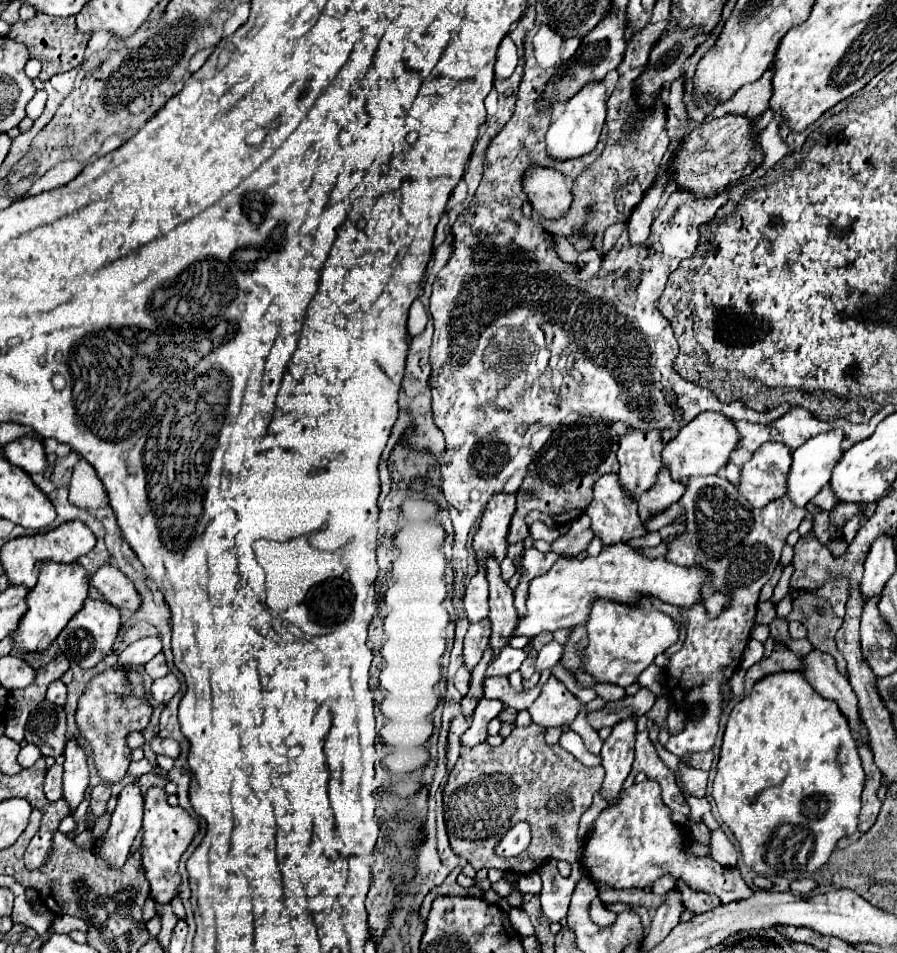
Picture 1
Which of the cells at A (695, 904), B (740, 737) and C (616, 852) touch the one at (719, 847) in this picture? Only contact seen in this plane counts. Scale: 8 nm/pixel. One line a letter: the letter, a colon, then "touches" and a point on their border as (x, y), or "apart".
A: apart
B: touches (736, 845)
C: touches (723, 865)

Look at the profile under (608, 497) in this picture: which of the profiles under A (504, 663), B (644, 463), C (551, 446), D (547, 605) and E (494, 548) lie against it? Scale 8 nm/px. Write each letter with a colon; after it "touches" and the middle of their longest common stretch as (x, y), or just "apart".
A: apart
B: touches (623, 487)
C: touches (594, 484)
D: touches (614, 543)
E: apart

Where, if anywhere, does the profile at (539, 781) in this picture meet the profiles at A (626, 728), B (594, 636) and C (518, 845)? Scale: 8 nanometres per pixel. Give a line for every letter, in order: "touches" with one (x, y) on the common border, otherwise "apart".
A: touches (604, 775)
B: apart
C: touches (506, 833)

